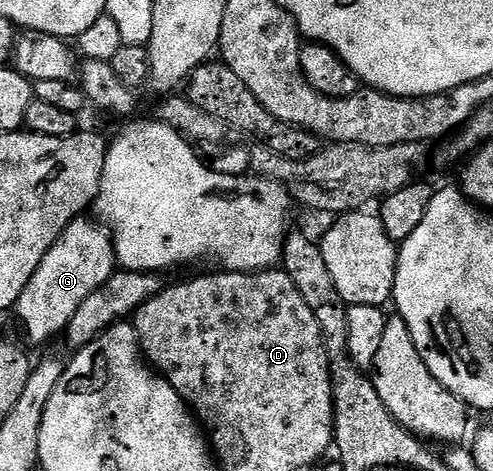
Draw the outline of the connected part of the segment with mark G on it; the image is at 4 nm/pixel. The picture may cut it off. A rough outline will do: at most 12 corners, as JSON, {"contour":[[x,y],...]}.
{"contour":[[97,219],[66,227],[16,313],[27,338],[61,337],[115,274]]}

